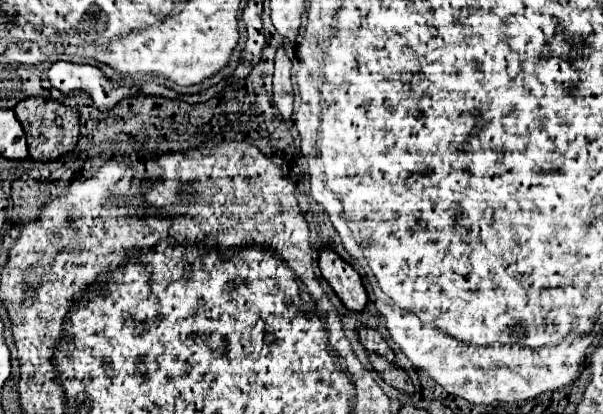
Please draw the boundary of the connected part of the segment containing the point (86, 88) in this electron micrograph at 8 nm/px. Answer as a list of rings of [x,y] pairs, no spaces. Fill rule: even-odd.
[[[58,61],[48,69],[48,79],[54,89],[64,95],[74,91],[88,93],[100,111],[114,109],[122,99],[130,97],[130,87],[116,87],[98,67]]]

